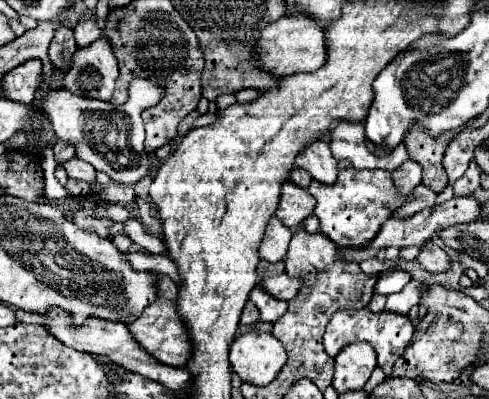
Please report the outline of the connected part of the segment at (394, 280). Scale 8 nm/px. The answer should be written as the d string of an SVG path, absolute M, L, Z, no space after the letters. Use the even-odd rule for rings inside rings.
M398 269L398 271L394 271L394 273L390 273L390 275L386 275L386 277L382 277L382 279L378 279L378 283L376 283L376 293L382 293L382 295L390 295L390 293L400 293L402 289L404 289L404 285L410 281L412 277L410 277L410 273L406 273L406 271L402 271L402 269Z

